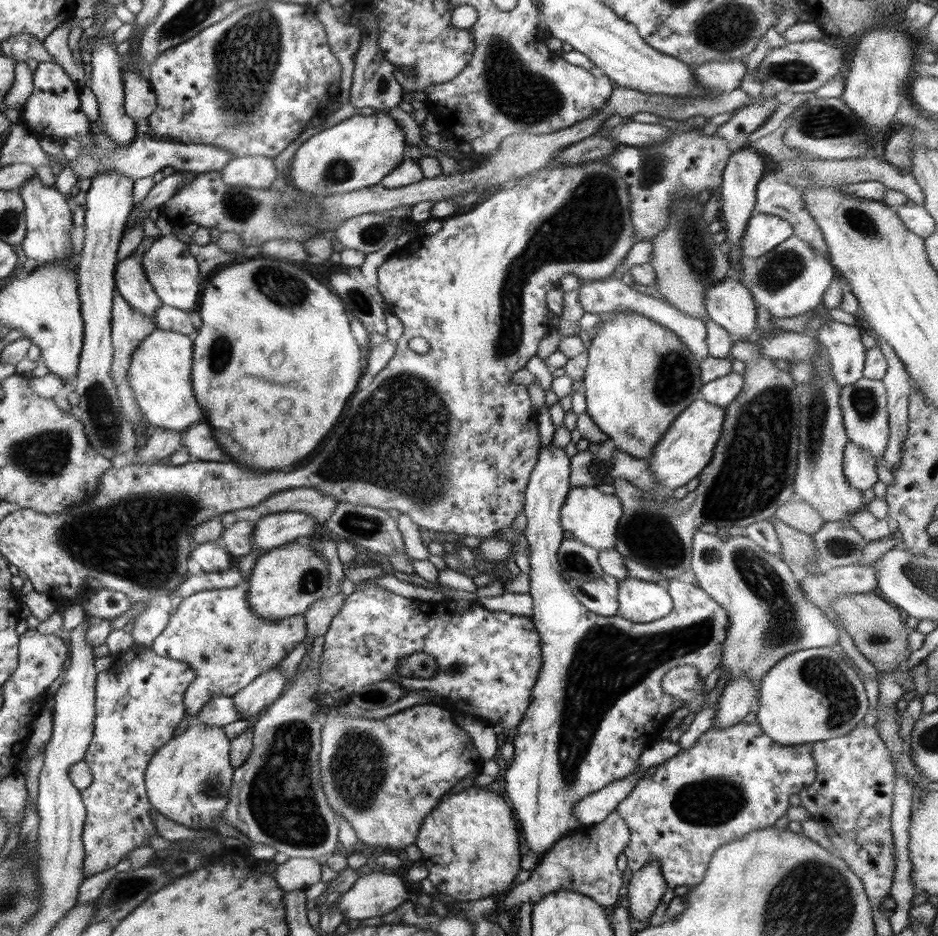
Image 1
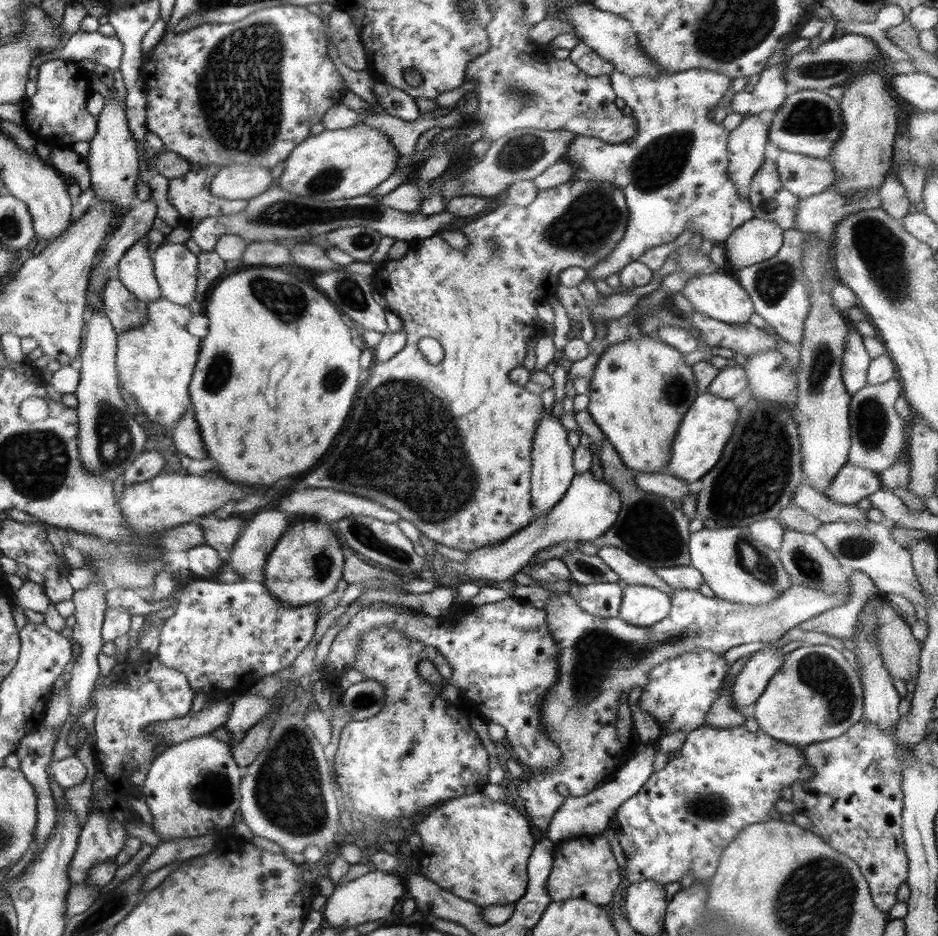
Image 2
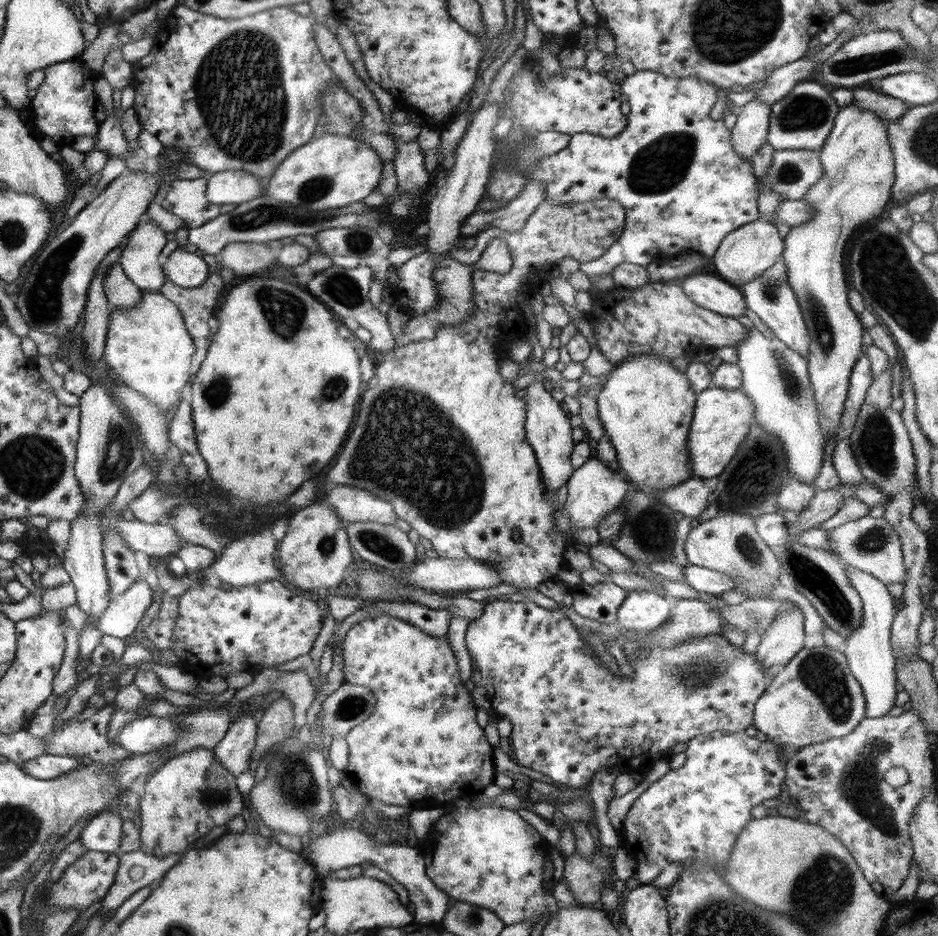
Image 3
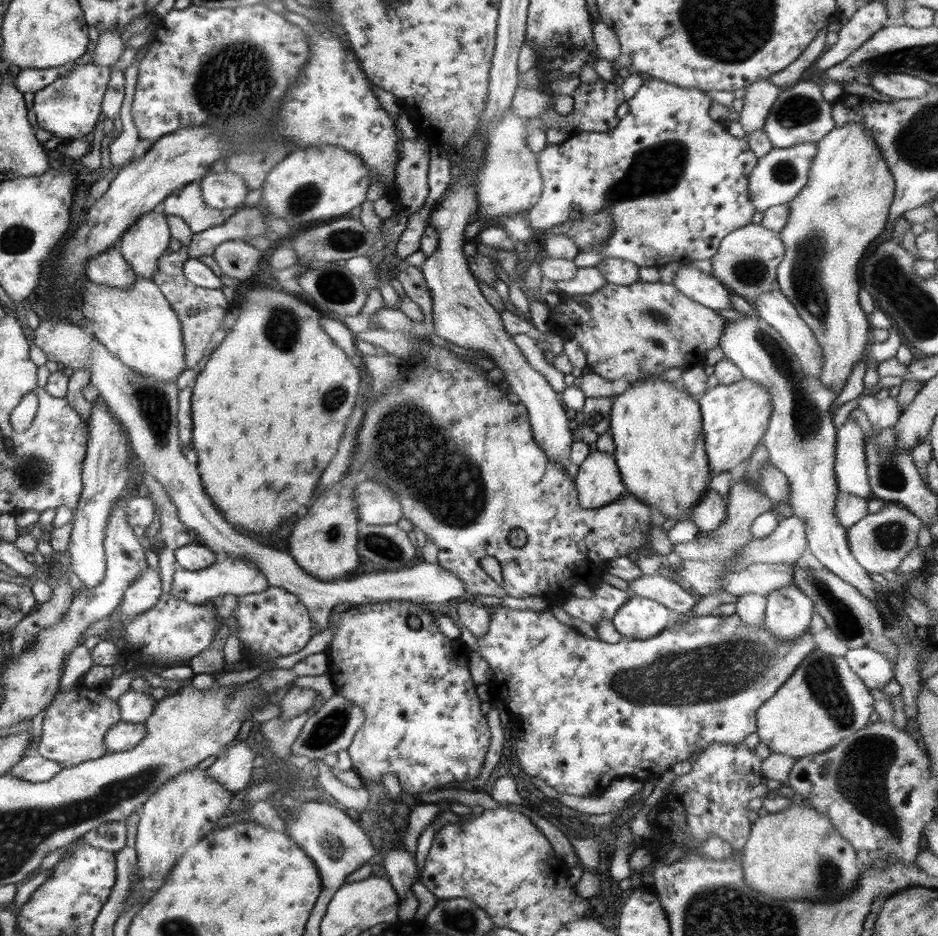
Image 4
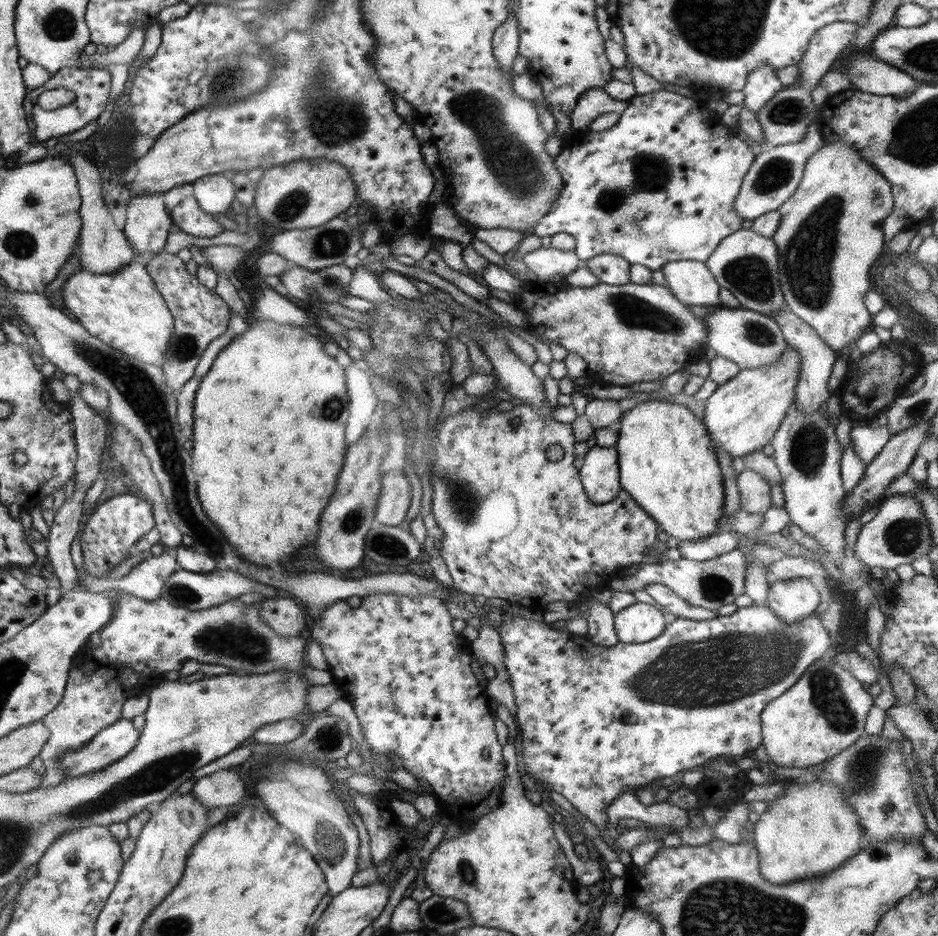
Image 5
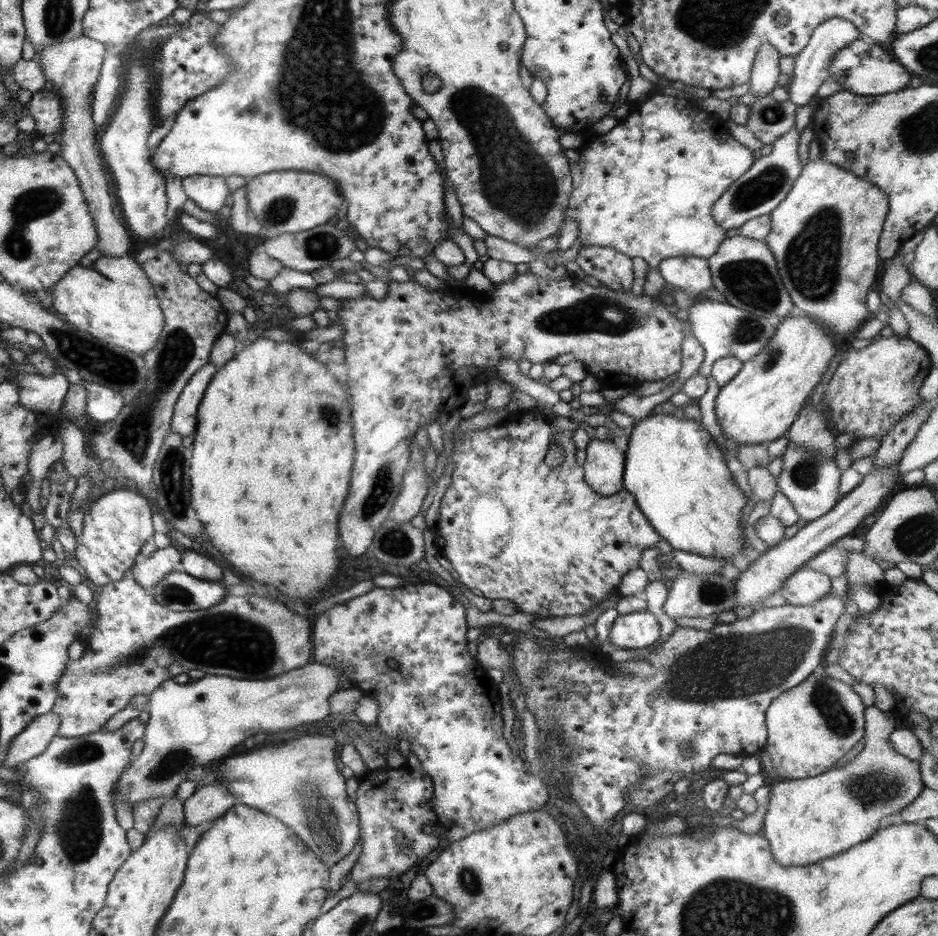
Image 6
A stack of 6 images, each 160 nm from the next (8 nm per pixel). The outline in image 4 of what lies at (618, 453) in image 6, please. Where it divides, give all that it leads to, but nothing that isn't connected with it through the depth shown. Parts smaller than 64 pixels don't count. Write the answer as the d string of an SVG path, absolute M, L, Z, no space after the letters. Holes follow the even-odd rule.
M597 450L590 453L579 466L573 482L580 508L605 508L626 492L612 455Z

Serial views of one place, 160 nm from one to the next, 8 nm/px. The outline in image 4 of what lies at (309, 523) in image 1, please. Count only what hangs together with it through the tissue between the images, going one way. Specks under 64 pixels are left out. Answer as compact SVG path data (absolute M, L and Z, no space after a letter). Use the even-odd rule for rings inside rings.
M226 556L222 564L214 562L210 567L199 571L189 571L178 568L173 575L173 582L169 593L174 598L193 605L204 605L207 601L216 596L223 597L225 594L242 596L246 594L260 594L269 587L269 581L263 572L256 566L256 563L244 559L234 559Z

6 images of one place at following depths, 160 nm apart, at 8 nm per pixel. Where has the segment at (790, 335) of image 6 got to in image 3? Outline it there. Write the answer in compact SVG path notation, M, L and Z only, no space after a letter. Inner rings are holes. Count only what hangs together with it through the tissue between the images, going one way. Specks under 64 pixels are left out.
M710 386L697 393L693 419L689 428L687 447L689 448L690 468L694 477L714 481L730 464L738 447L749 435L755 422L755 406L749 396L740 389L726 390Z

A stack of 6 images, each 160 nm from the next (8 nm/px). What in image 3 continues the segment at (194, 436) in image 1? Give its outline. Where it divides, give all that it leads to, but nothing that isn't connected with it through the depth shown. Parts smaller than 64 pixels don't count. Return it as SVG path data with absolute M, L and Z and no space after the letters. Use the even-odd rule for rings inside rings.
M180 400L174 417L169 422L169 440L176 445L182 453L196 454L194 442L194 424L192 424L192 410L188 401Z

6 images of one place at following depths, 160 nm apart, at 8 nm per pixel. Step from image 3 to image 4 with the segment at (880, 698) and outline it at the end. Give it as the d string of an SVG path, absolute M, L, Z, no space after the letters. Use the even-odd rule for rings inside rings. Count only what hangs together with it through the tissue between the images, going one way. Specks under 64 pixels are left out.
M743 315L736 320L726 321L719 346L726 358L742 371L744 377L761 384L771 396L773 407L770 422L761 443L769 452L769 462L780 469L788 479L790 485L788 502L792 509L792 515L798 519L804 519L804 523L808 527L806 528L807 551L812 553L828 571L857 588L868 600L878 600L882 594L882 586L872 581L869 573L860 567L860 564L852 556L848 540L846 540L847 529L840 526L834 516L836 495L838 495L839 489L834 470L837 428L832 423L831 411L836 394L832 394L820 382L820 379L804 374L798 357L792 352L788 343L760 317ZM868 647L848 649L844 657L869 689L882 690L895 676L893 664L877 650Z

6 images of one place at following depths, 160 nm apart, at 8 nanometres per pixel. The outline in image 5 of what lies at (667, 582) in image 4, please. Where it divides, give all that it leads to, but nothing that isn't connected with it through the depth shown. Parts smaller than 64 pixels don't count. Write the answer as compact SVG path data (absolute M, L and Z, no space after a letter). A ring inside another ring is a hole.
M662 583L647 584L643 588L661 607L667 608L677 617L688 620L704 621L714 618L718 611L713 611L702 606L692 606L680 598L669 586Z

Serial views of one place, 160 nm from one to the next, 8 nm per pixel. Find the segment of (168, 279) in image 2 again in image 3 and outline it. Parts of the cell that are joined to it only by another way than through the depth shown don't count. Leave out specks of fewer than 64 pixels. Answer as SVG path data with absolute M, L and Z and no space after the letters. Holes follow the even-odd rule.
M170 246L163 255L162 266L165 278L183 289L202 286L210 273L202 257L175 246Z

